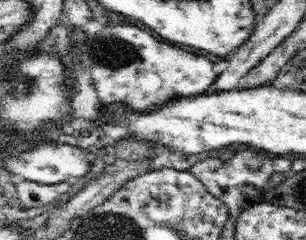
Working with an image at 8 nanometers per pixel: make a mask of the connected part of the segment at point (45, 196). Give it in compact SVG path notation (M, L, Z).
M24 180L16 186L16 190L18 190L20 202L22 202L24 208L34 208L34 206L44 206L46 208L52 200L60 198L68 190L73 190L68 182L64 180L62 184L44 184Z

